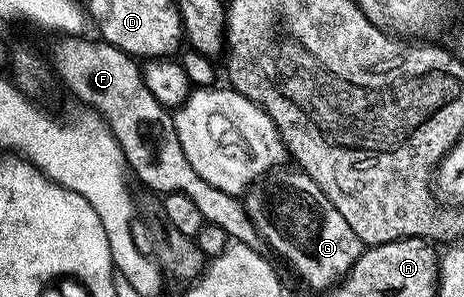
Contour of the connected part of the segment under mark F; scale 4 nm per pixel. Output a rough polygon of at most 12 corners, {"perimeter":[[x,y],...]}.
{"perimeter":[[62,36],[52,68],[105,118],[132,176],[182,193],[234,242],[244,200],[199,179],[170,110],[119,47]]}

